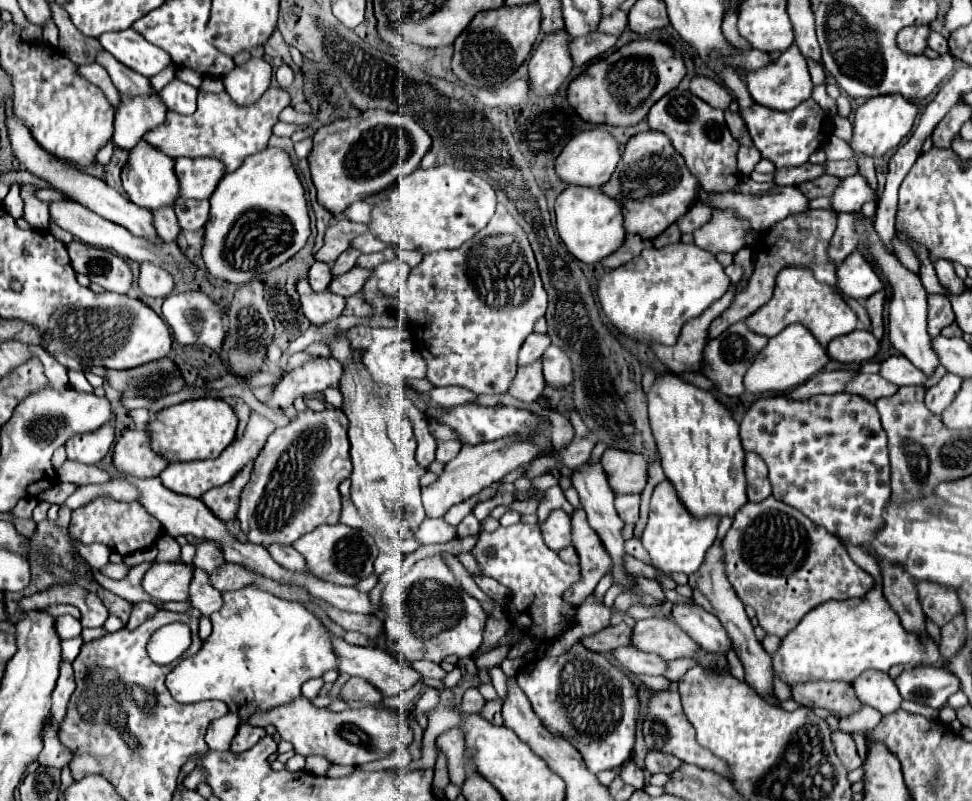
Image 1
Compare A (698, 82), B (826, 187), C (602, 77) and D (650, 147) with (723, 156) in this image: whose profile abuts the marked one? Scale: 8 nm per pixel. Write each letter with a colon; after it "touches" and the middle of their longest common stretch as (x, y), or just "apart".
A: touches (703, 99)
B: apart
C: touches (660, 98)
D: touches (680, 155)

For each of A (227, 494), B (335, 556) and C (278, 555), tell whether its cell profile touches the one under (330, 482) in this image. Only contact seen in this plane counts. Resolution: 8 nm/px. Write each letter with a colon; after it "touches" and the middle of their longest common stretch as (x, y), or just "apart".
A: touches (244, 487)
B: touches (304, 534)
C: touches (279, 543)

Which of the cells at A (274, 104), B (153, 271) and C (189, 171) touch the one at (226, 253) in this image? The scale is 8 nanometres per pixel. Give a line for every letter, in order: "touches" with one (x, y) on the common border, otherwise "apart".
A: touches (244, 159)
B: apart
C: touches (216, 185)

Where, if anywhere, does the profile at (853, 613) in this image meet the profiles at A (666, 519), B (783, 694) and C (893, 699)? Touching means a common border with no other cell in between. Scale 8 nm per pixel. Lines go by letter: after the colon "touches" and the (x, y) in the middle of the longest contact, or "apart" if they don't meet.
A: apart
B: touches (779, 677)
C: touches (869, 669)

